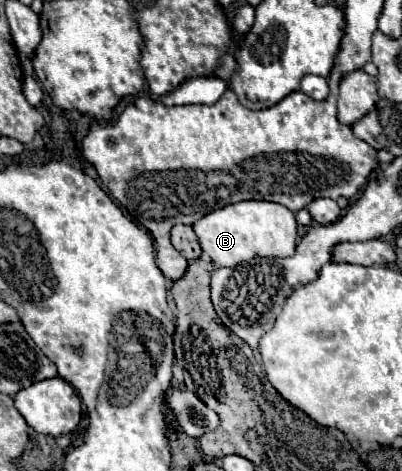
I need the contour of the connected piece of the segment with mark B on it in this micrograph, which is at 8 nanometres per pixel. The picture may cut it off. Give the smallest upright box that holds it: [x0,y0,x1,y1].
[192,201,296,267]

